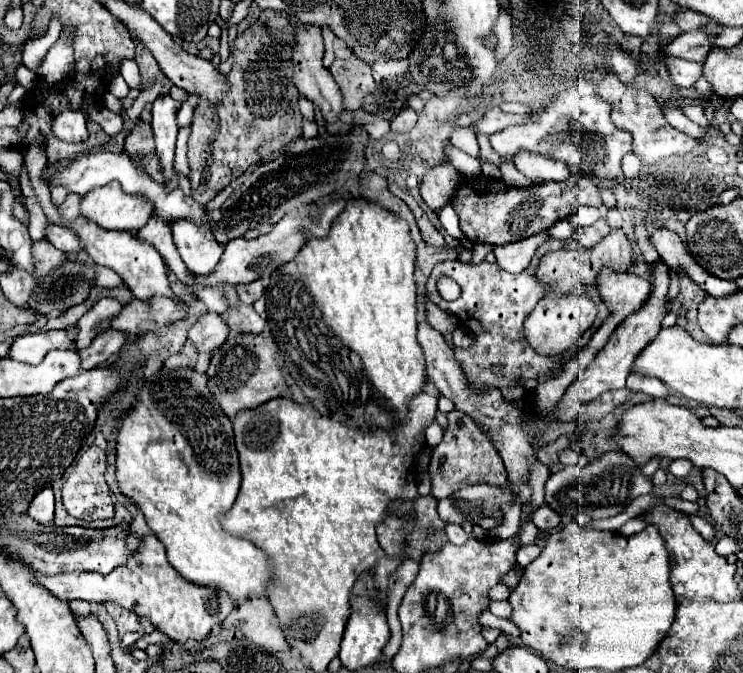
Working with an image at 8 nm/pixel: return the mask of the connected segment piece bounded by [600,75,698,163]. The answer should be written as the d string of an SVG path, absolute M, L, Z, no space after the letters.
M606 77L602 83L600 83L600 95L604 95L606 99L612 101L612 123L620 129L626 129L632 133L634 137L634 153L650 163L650 161L660 161L664 157L672 157L672 155L684 155L684 153L690 153L698 147L698 141L692 139L690 135L686 133L680 133L678 129L674 129L672 125L666 123L658 103L656 103L656 97L650 95L644 87L634 87L634 89L626 89L622 83L618 83L618 79L612 79Z

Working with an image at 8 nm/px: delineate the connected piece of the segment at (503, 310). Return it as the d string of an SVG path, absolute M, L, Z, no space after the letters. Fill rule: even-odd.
M550 237L536 251L532 263L518 275L512 275L512 273L500 269L498 263L488 263L488 261L482 261L478 265L460 263L460 261L444 261L432 269L428 285L426 285L430 301L434 305L438 305L442 311L456 315L458 321L462 323L462 327L466 331L470 331L470 335L474 339L472 345L466 349L454 347L454 357L460 363L460 367L468 379L468 385L472 389L482 391L486 387L498 387L504 395L504 401L514 403L528 395L528 389L522 385L522 379L518 379L518 375L520 375L518 371L536 371L532 367L548 365L548 361L540 361L540 355L526 343L522 323L524 323L524 317L528 317L528 311L532 311L538 305L538 301L544 295L548 295L548 287L536 277L536 263L548 251L560 251L564 247L572 247L572 245ZM440 277L452 277L462 287L462 295L456 301L440 299L438 287L436 287ZM492 365L502 365L506 373L494 377Z

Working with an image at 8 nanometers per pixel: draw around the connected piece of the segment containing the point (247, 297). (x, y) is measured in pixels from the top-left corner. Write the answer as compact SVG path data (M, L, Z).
M252 281L252 283L244 283L244 285L238 285L238 297L242 303L246 305L252 305L256 299L262 297L262 283L260 281Z

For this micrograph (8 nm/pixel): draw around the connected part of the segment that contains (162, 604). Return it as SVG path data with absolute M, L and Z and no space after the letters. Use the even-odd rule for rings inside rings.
M152 533L144 537L142 547L138 547L136 555L124 567L118 567L108 575L72 571L52 577L38 575L36 581L64 601L84 599L94 603L118 603L124 609L134 611L138 617L146 617L160 633L168 635L174 643L180 645L184 645L186 641L204 641L210 631L214 627L220 627L234 609L224 591L212 591L212 587L196 587L194 583L182 579L178 571L168 563L164 545Z

